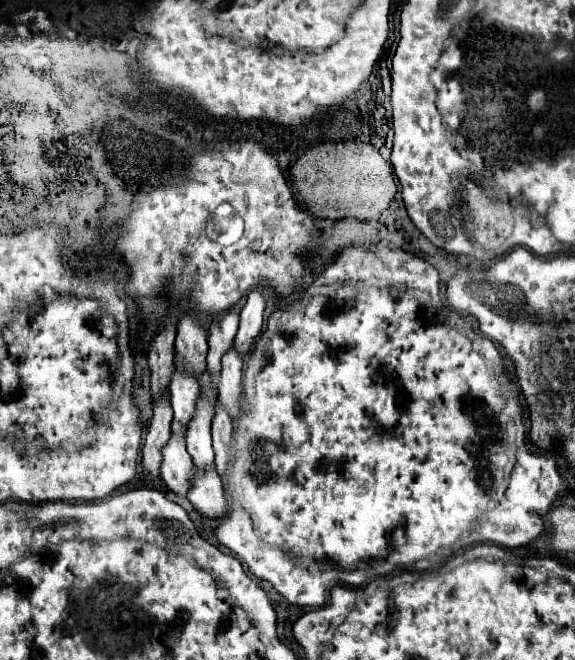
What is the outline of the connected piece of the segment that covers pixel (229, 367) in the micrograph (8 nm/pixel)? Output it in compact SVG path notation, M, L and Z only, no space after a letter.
M231 348L229 354L225 354L223 358L217 390L223 406L229 410L233 418L239 414L239 406L241 406L241 368L243 368L243 360L237 358L237 350Z

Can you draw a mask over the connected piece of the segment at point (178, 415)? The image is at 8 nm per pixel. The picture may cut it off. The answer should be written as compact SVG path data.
M173 372L169 392L171 392L171 406L173 406L173 432L181 432L195 410L197 400L197 378L189 378L189 374L177 374Z

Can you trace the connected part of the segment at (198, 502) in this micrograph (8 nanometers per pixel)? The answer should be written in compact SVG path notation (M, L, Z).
M215 468L193 470L187 498L207 518L221 518L227 512L223 482Z

